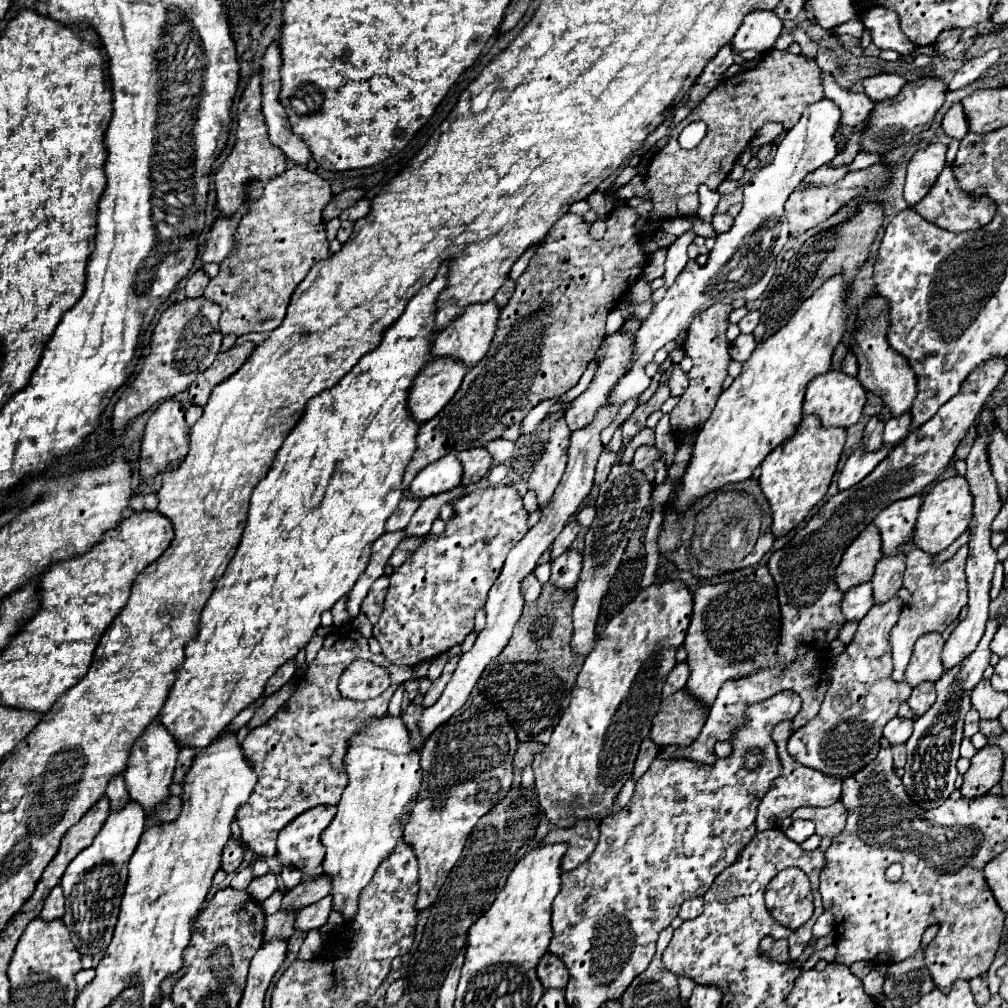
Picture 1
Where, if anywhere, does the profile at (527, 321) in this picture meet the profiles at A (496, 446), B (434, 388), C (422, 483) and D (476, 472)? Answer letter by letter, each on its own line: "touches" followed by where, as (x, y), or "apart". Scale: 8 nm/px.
A: touches (492, 440)
B: touches (448, 402)
C: touches (427, 465)
D: touches (470, 448)

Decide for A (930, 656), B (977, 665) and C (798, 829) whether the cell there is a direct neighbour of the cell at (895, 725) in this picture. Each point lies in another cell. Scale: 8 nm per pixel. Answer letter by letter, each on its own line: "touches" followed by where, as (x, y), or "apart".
A: apart
B: touches (911, 733)
C: apart

